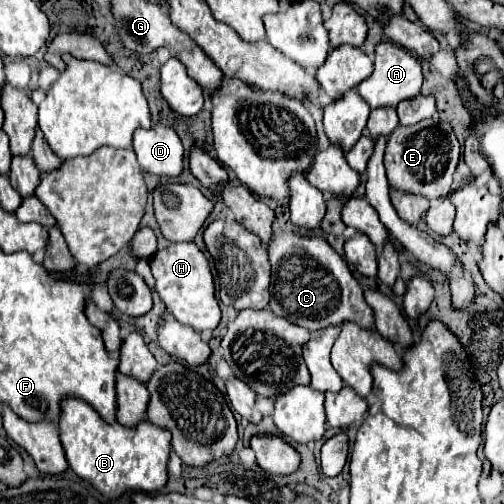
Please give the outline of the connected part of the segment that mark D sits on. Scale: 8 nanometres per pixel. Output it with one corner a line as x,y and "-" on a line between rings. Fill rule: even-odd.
153,126
149,130
139,128
133,134
133,148
137,154
137,160
143,170
157,174
157,176
179,176
183,170
183,144
177,136
177,132
169,126

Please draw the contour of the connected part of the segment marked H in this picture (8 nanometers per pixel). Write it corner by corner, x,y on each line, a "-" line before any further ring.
177,242
165,250
159,250
149,260
153,278
157,280
157,294
165,302
165,308
187,326
193,326
197,332
211,332
217,328
221,310
215,298
213,276
209,270
209,262
203,252
193,242

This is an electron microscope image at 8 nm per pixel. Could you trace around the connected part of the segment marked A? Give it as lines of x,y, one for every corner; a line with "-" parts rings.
381,42
375,48
375,68
373,68
371,76
365,78
357,86
357,92
365,98
365,102
371,108
379,108
379,106
393,106
395,108
401,100
415,98
421,90
421,82
423,82
421,60
405,48
399,48
391,42

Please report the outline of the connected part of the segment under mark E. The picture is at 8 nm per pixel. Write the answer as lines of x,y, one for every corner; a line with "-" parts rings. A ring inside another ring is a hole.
429,118
413,126
397,126
397,130
393,130
393,134
389,136
385,152
385,170
389,186
421,194
429,200
445,198
453,182
459,154
461,154
461,144
451,124
445,120

